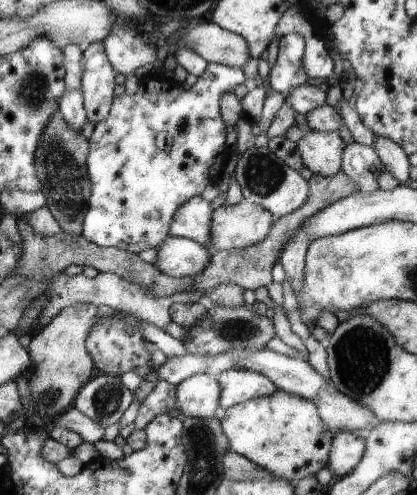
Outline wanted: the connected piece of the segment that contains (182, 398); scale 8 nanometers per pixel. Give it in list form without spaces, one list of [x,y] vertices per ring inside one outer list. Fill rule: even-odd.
[[[196,373],[175,387],[181,416],[211,419],[219,407],[220,385],[214,375]]]

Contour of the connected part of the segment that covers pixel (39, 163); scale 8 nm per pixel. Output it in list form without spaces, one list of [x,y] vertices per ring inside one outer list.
[[[58,110],[46,125],[39,141],[40,144],[34,152],[35,167],[47,207],[63,232],[75,237],[80,236],[83,231],[82,221],[89,209],[88,197],[91,195],[91,180],[85,167],[89,140],[84,138],[80,131],[75,131]]]

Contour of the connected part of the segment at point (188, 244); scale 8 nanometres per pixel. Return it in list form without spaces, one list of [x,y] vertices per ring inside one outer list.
[[[168,235],[159,245],[157,249],[157,260],[153,265],[161,272],[169,277],[182,278],[183,276],[192,276],[209,263],[211,252],[204,248],[196,241],[187,239],[186,237],[175,237]]]

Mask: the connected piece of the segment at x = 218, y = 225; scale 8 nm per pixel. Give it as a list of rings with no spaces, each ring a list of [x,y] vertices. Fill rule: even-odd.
[[[246,199],[213,210],[210,238],[213,250],[243,249],[261,243],[273,228],[278,217],[262,205]]]

